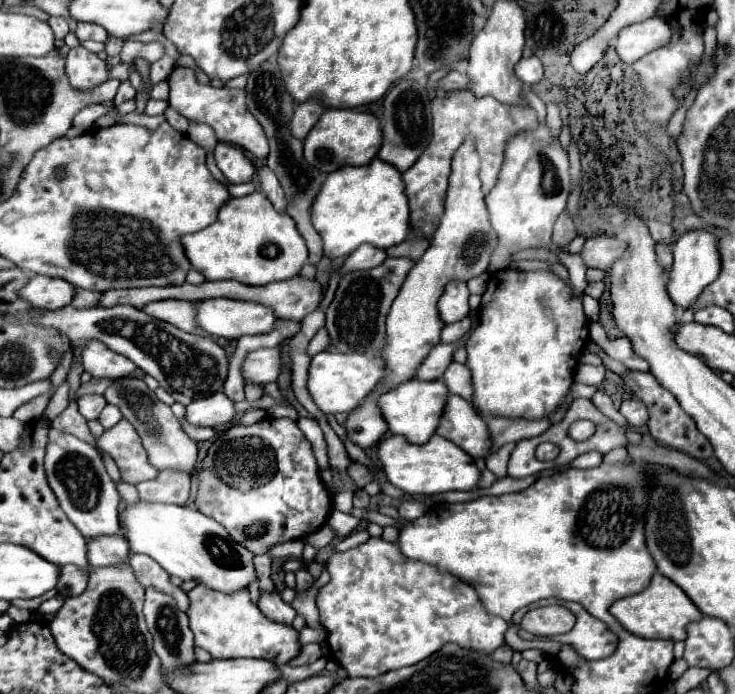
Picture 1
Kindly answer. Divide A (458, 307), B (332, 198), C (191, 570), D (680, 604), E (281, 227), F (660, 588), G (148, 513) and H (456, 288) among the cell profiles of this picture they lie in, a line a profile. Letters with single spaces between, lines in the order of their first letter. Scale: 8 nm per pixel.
A H
B
C G
D F
E

